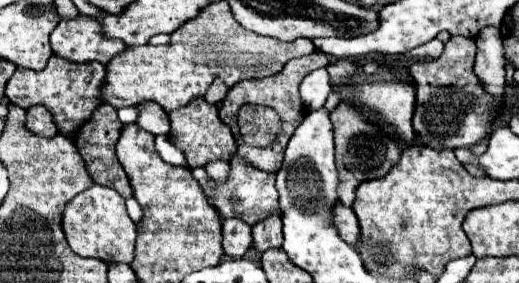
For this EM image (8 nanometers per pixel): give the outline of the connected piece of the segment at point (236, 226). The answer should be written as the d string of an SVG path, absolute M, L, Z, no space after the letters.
M223 219L223 251L229 257L241 257L251 245L251 227L243 219Z

